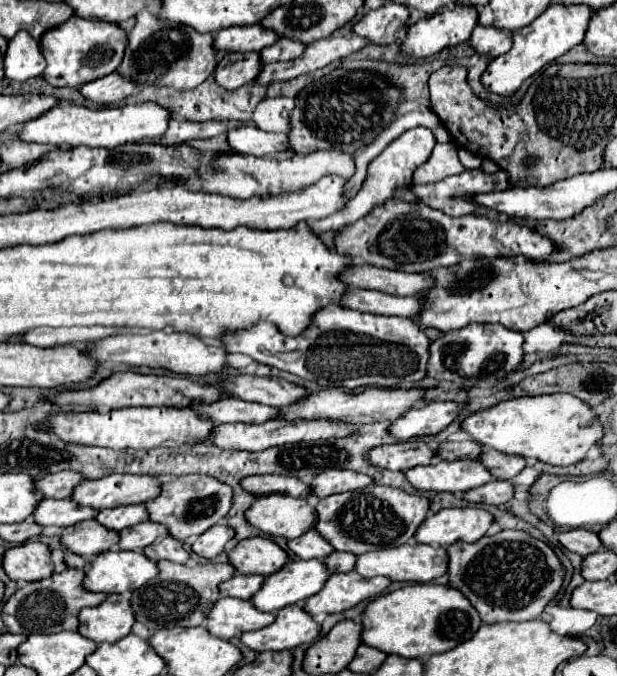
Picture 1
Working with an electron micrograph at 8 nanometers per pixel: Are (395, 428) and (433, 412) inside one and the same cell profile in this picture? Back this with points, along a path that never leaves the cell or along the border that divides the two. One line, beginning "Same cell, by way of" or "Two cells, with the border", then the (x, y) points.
Same cell, by way of (414, 424)

